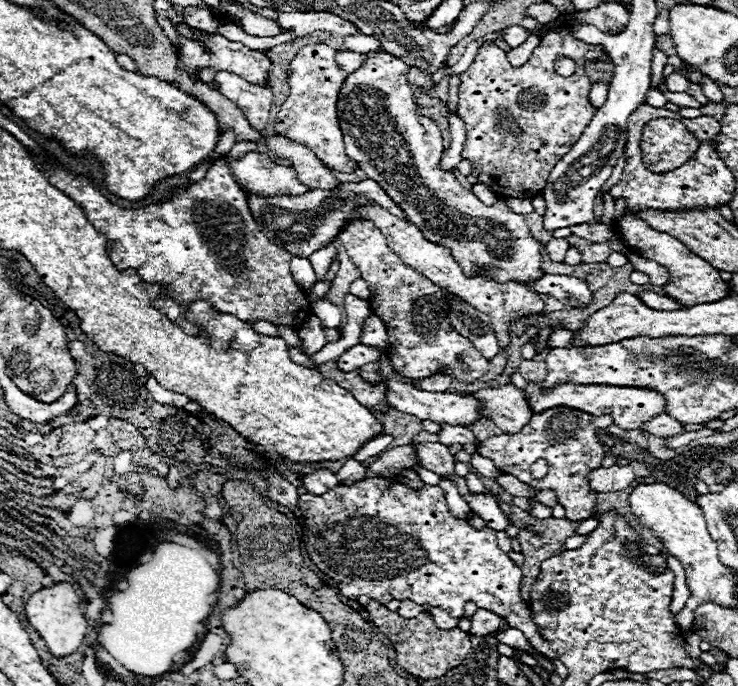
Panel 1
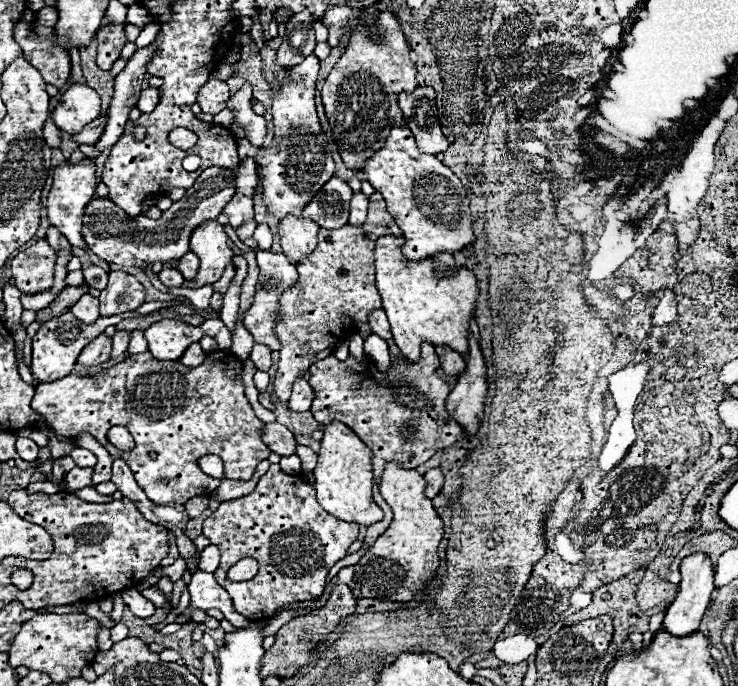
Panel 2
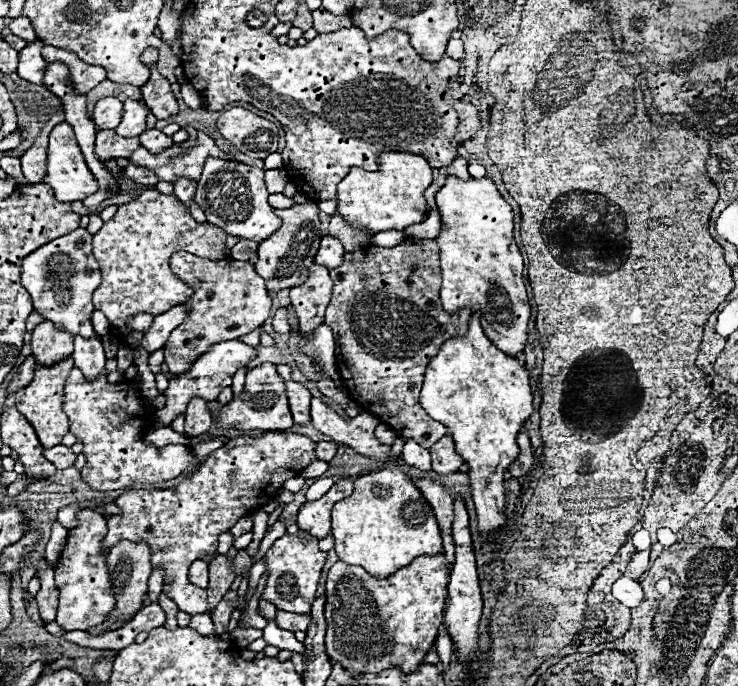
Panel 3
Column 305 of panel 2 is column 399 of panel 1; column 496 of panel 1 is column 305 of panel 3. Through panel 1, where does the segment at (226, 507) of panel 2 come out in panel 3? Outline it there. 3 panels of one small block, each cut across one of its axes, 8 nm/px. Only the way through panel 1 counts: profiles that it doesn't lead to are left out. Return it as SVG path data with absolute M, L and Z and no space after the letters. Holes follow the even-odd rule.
M284 534L266 552L266 562L268 562L266 572L270 572L270 576L268 576L266 588L262 592L262 598L274 602L278 610L308 614L310 604L316 598L314 594L316 594L316 586L318 586L318 578L320 578L324 560L326 560L326 552L318 550L318 540L314 536L310 536L310 542L304 544L304 542L300 542L300 536Z

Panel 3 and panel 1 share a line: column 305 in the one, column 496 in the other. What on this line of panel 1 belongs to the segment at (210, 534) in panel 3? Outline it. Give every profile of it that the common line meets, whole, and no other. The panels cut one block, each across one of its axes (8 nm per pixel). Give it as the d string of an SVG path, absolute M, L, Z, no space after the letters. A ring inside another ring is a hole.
M550 408L548 412L534 414L520 432L490 436L482 440L476 446L476 452L484 458L490 458L502 474L512 474L520 482L538 490L552 490L558 496L558 504L566 510L566 520L580 522L592 518L596 512L596 492L592 492L588 484L588 474L600 468L602 458L606 456L598 432L608 426L612 426L610 416L594 418L572 408ZM538 458L548 462L548 474L540 480L530 474L530 466Z

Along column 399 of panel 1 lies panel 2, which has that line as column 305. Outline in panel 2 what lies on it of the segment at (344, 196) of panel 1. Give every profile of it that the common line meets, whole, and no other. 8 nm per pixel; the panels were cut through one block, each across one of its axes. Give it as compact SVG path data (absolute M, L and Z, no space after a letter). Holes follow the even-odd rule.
M330 178L310 204L302 210L302 216L314 220L320 228L336 230L348 224L348 206L350 206L352 190L340 178Z

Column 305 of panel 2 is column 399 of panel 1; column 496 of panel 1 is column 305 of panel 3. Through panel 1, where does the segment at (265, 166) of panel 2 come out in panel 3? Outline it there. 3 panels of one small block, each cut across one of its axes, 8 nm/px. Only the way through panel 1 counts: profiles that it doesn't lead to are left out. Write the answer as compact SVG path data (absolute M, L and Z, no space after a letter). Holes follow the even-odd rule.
M314 202L296 204L286 210L276 210L276 214L282 218L282 228L274 232L274 236L268 236L258 246L258 262L254 264L256 272L266 280L266 288L270 292L280 292L284 288L294 288L298 284L304 284L310 272L310 266L314 264L314 256L318 252L320 244L320 218L318 218L318 206Z

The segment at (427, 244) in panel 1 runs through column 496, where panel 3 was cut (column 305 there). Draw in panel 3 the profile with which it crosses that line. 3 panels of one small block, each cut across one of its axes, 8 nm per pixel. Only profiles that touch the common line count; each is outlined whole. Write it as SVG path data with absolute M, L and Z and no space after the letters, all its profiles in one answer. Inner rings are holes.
M314 264L310 276L302 286L290 288L292 306L300 318L300 334L310 336L324 324L324 312L332 296L332 280L324 266Z

